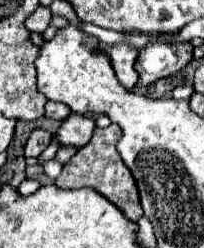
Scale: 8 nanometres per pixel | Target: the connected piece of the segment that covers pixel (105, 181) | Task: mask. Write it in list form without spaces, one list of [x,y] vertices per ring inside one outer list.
[[[110,124],[108,128],[96,128],[92,140],[86,146],[82,146],[76,152],[76,156],[72,156],[64,164],[62,174],[56,178],[56,186],[58,188],[82,188],[82,186],[90,186],[96,192],[100,192],[104,198],[108,198],[114,206],[118,206],[128,220],[138,222],[138,218],[142,216],[140,194],[138,194],[136,182],[134,182],[134,176],[124,166],[118,150],[116,150],[116,144],[118,144],[120,136],[122,136],[122,130],[120,130],[118,124]]]

